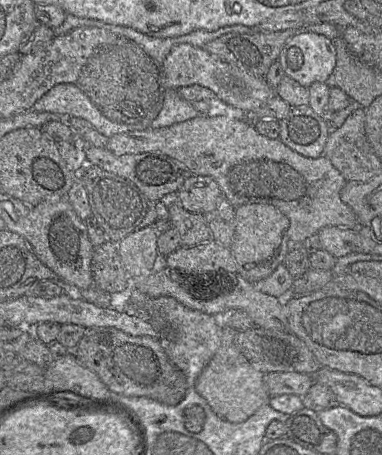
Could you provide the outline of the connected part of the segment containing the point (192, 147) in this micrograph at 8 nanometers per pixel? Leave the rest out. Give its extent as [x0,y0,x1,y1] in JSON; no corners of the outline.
[105,115,359,249]

